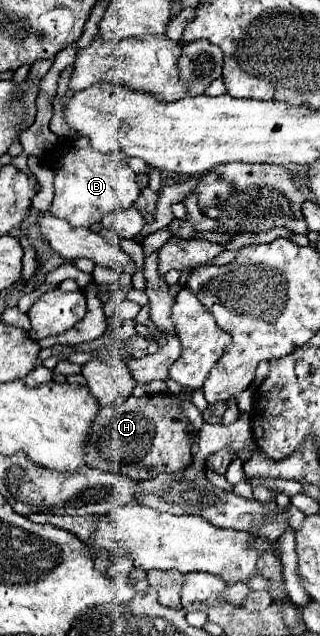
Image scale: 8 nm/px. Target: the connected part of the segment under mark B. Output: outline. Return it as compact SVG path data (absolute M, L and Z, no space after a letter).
M76 137L72 145L60 146L63 153L51 165L54 175L54 199L56 217L66 219L74 227L90 227L100 223L106 213L114 209L128 209L134 205L140 187L136 183L136 173L126 163L122 153L96 153L86 137Z

